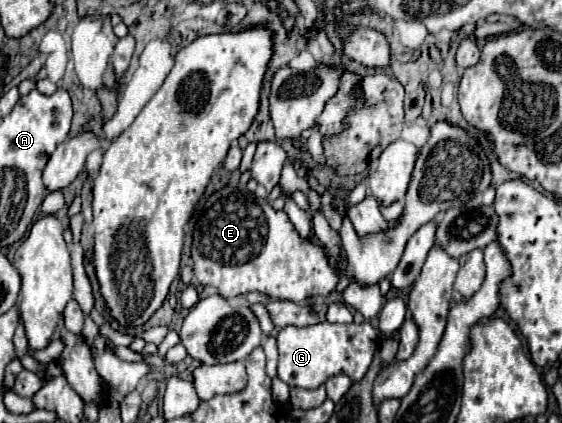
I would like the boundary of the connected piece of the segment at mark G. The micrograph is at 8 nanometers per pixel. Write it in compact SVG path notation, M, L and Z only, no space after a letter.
M322 322L314 326L286 326L278 332L278 378L284 380L288 386L298 386L298 388L318 388L320 384L326 382L326 378L344 372L350 376L354 382L360 380L370 362L372 356L379 347L380 333L372 328L368 322L362 324L332 324L332 322Z

